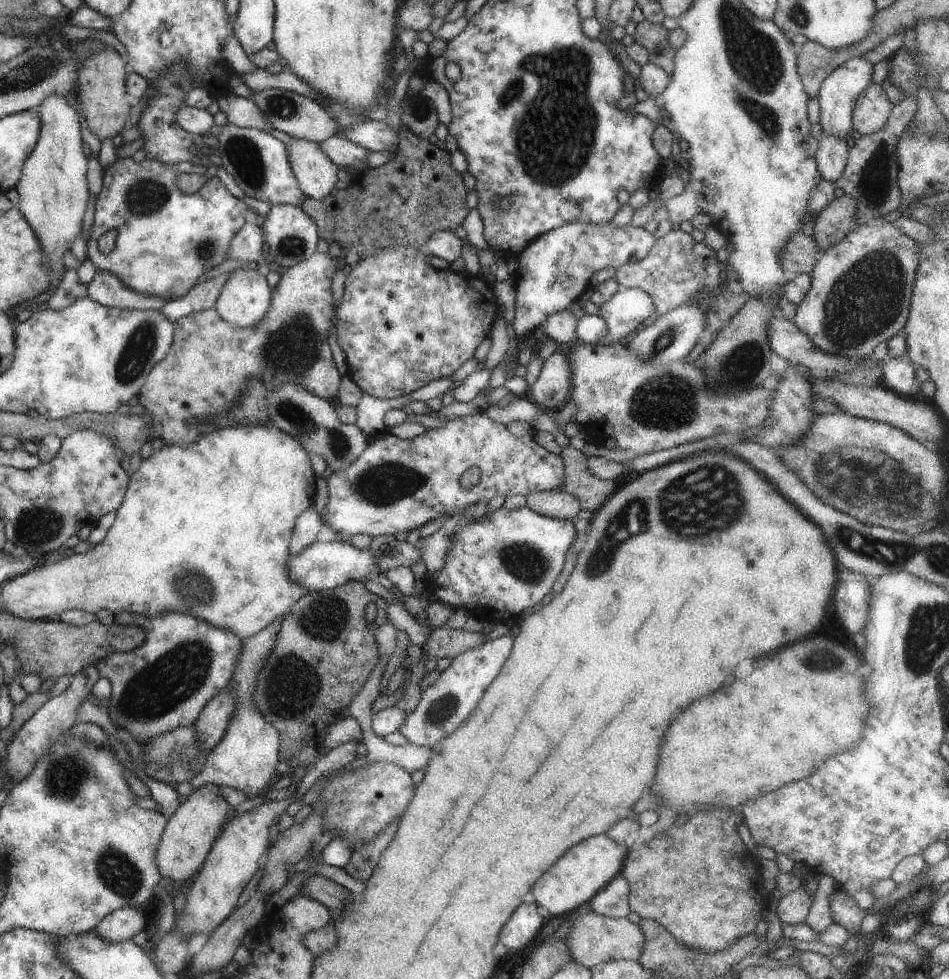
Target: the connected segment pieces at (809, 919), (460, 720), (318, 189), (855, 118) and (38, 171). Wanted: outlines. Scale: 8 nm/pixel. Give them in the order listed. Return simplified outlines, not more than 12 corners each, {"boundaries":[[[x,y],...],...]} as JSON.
{"boundaries":[[[823,874],[803,923],[819,934],[834,923],[828,896],[834,883]],[[501,636],[454,657],[398,729],[431,748],[463,725],[511,651]],[[293,138],[284,146],[297,188],[322,200],[338,169],[317,144]],[[873,82],[855,100],[852,129],[860,136],[885,125],[891,106]],[[67,94],[34,109],[38,140],[14,187],[56,285],[89,190]]]}

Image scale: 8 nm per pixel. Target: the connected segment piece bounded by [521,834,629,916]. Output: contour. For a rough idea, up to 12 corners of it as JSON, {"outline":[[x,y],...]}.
{"outline":[[604,834],[577,842],[521,900],[581,909],[628,853]]}

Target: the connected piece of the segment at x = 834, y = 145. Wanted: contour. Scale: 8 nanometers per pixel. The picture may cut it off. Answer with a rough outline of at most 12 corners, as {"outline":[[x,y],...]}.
{"outline":[[822,132],[814,153],[820,178],[840,178],[848,146]]}

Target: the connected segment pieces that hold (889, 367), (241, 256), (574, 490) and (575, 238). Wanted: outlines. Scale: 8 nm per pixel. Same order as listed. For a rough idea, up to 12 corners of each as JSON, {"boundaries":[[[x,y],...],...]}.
{"boundaries":[[[904,356],[881,364],[881,386],[899,395],[919,390],[918,368]],[[251,225],[232,239],[227,257],[256,262],[265,256],[261,231]],[[567,446],[563,490],[595,513],[614,482],[593,477],[580,450]],[[564,223],[515,256],[516,340],[594,272],[639,261],[641,227]]]}

